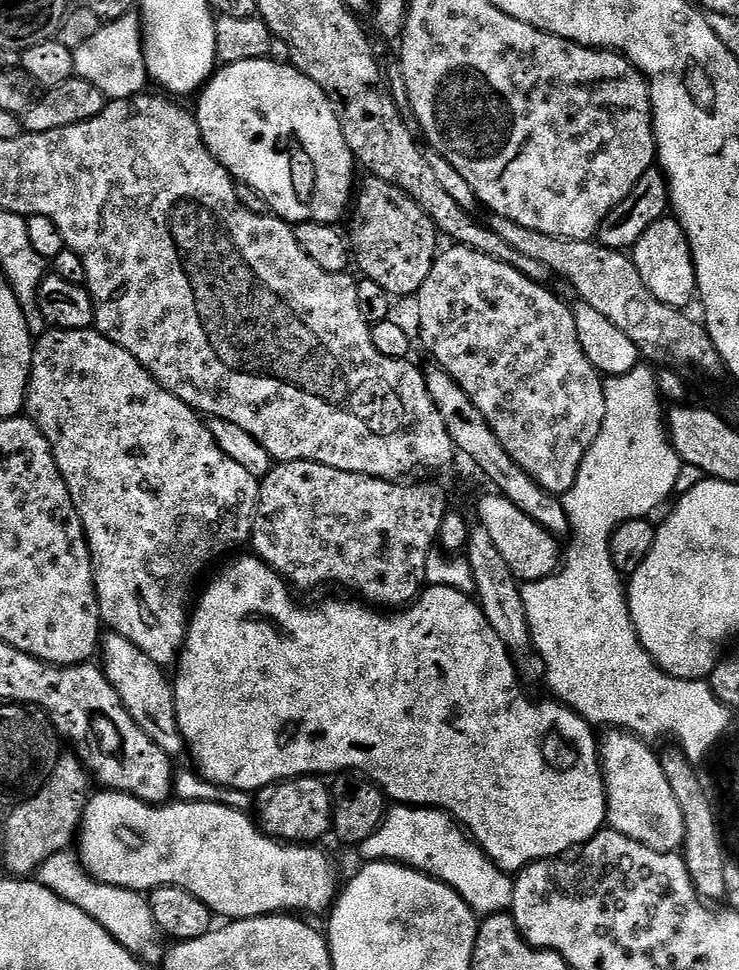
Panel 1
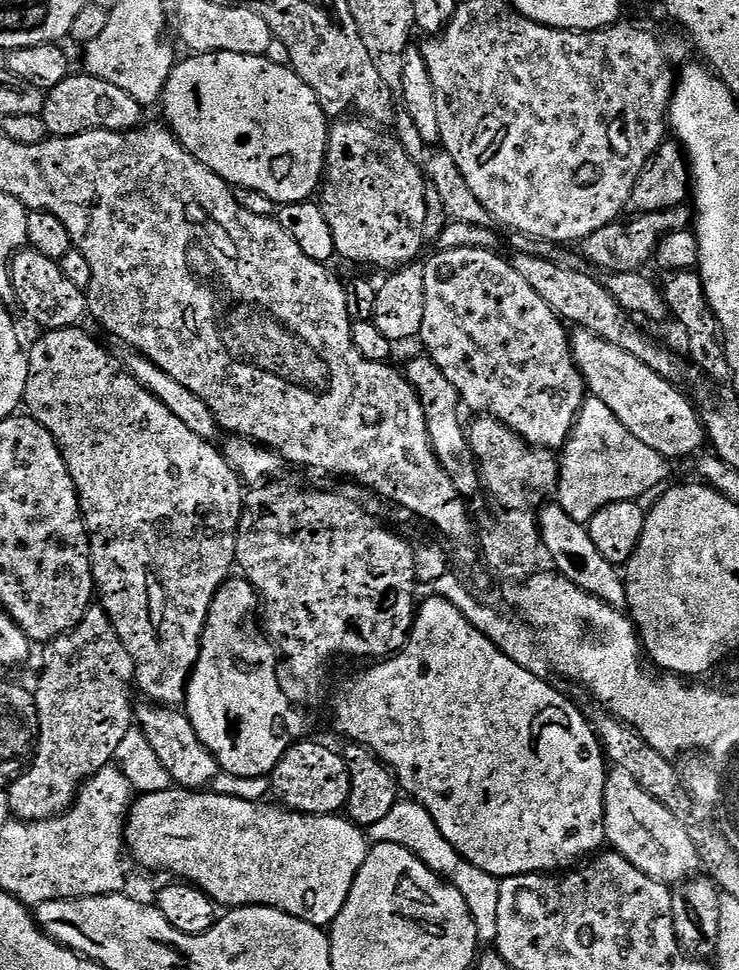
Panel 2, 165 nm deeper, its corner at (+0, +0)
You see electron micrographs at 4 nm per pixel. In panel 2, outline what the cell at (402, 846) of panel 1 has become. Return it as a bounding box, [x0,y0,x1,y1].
[366,798,501,946]

